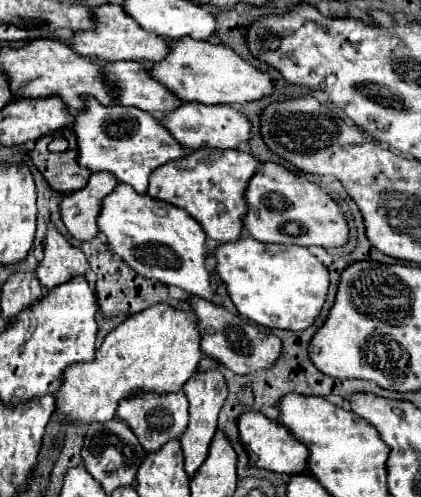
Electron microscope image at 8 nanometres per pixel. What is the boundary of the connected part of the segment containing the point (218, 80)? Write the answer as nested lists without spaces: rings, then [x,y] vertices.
[[[182,38],[172,44],[174,50],[162,62],[154,64],[152,76],[168,86],[174,94],[178,94],[184,102],[246,104],[274,92],[274,80],[268,72],[254,68],[224,44],[194,42],[192,38]]]

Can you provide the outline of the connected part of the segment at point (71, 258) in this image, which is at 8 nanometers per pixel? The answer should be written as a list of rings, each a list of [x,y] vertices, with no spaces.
[[[48,224],[46,228],[46,240],[44,240],[44,258],[38,264],[38,278],[46,290],[52,290],[54,286],[68,282],[74,274],[86,274],[88,262],[80,248],[72,246],[54,224]]]

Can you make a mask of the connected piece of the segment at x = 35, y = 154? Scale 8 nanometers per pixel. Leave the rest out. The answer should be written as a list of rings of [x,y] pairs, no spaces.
[[[68,128],[66,130],[66,140],[68,140],[68,150],[54,154],[48,150],[48,144],[54,140],[54,134],[44,136],[42,140],[36,142],[34,150],[30,152],[32,162],[36,168],[44,174],[48,184],[58,190],[58,192],[76,192],[86,186],[90,178],[90,170],[78,164],[78,144],[76,144],[76,134]]]

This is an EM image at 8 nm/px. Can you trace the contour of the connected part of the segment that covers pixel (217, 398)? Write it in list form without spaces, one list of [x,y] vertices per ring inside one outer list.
[[[210,370],[210,372],[198,372],[196,376],[192,376],[186,384],[184,384],[184,394],[190,400],[190,422],[186,432],[182,434],[180,442],[182,442],[182,450],[184,450],[184,458],[186,458],[186,472],[190,476],[194,476],[194,472],[202,466],[202,462],[208,456],[208,446],[210,440],[214,438],[216,432],[216,422],[218,422],[218,412],[226,400],[228,388],[224,382],[224,376],[218,370]]]

